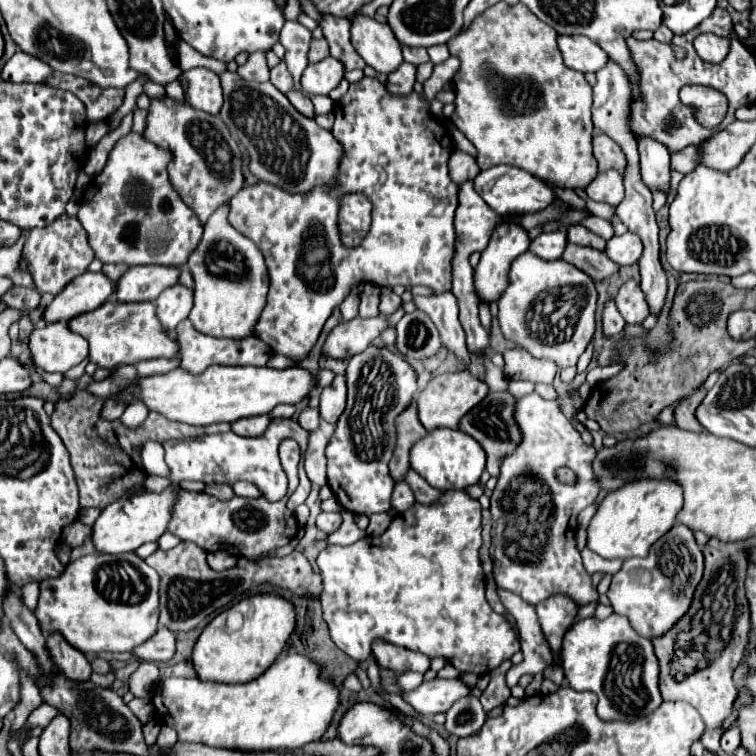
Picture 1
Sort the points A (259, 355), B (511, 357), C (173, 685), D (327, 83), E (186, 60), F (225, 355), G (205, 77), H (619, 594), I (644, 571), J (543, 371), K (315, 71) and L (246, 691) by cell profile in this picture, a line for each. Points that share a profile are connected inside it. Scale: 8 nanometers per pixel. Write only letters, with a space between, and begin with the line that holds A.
A F
B J
C L
D K
E
G
H I

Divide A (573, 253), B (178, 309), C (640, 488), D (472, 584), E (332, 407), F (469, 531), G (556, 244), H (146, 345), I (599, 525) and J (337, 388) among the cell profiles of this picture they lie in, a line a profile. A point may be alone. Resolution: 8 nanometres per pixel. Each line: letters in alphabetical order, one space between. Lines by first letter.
A
B
C I
D F
E J
G
H

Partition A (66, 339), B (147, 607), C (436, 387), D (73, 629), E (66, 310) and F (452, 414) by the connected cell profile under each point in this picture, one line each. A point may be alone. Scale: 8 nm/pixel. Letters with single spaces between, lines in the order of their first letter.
A
B D
C F
E

